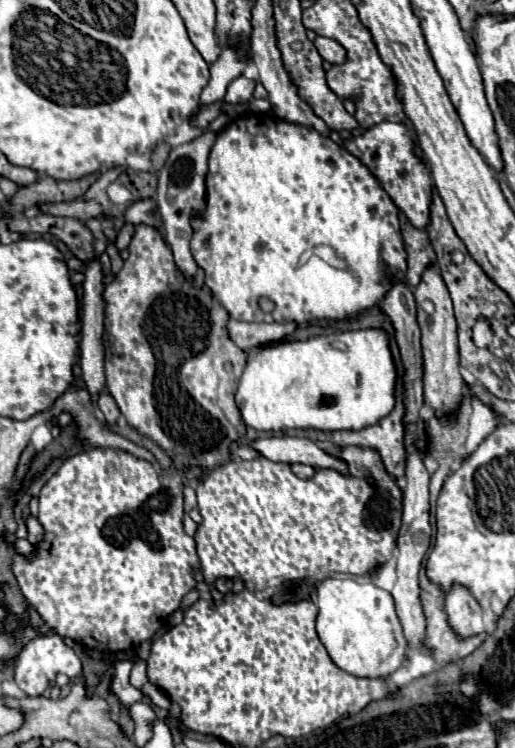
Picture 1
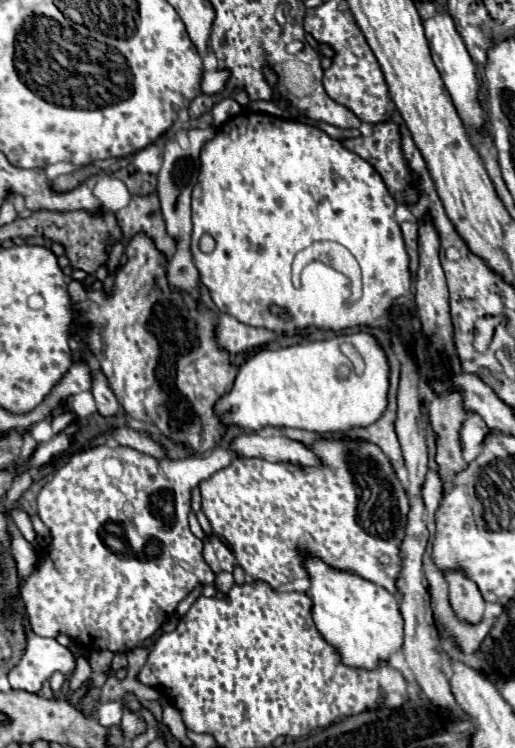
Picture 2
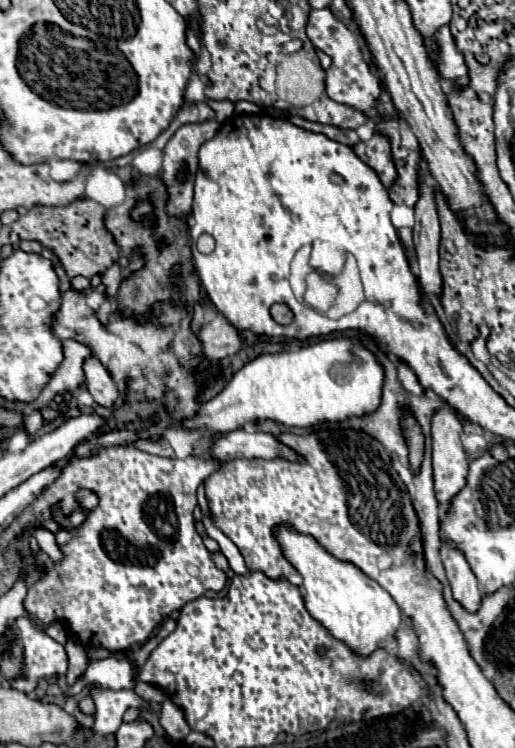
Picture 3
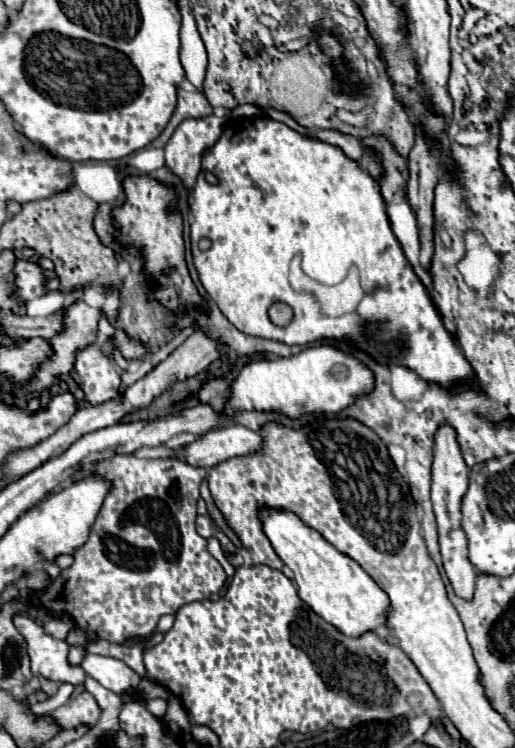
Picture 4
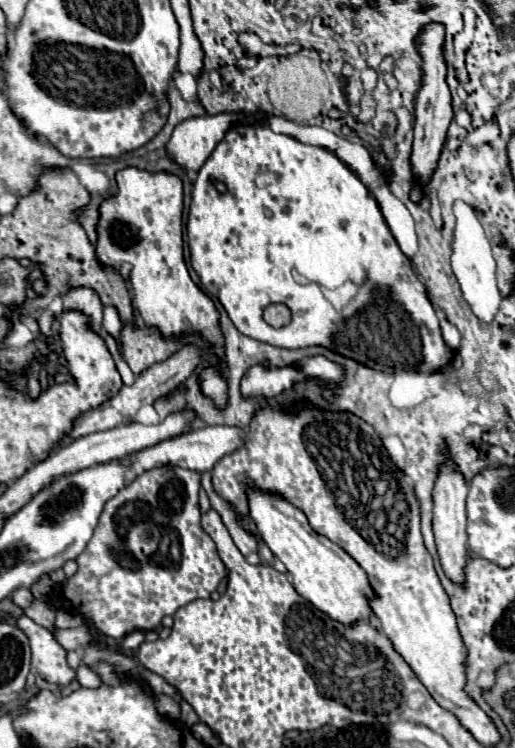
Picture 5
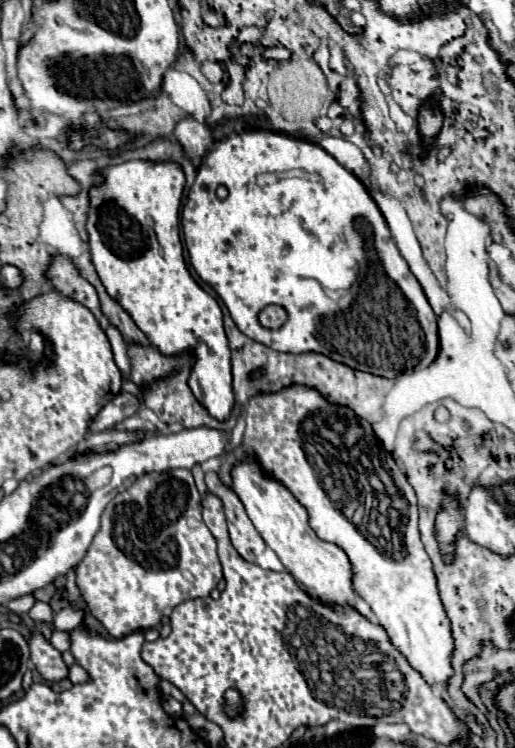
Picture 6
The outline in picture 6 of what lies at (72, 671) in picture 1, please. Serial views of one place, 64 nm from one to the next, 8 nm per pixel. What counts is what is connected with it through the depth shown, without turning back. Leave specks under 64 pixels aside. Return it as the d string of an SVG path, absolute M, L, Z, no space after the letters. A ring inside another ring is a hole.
M34 634L30 640L32 650L32 662L48 682L58 682L68 676L68 666L62 662L62 654L52 648L48 640L44 640L42 634Z

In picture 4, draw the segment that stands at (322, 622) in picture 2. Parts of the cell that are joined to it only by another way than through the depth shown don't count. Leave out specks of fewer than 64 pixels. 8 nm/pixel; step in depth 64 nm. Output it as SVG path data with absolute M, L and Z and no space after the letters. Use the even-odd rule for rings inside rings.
M260 506L258 516L274 552L294 572L298 596L318 616L334 624L346 636L360 636L384 624L388 596L384 596L384 590L378 588L378 584L360 568L360 564L338 552L328 540L324 540L324 536L304 524L300 516L290 510Z

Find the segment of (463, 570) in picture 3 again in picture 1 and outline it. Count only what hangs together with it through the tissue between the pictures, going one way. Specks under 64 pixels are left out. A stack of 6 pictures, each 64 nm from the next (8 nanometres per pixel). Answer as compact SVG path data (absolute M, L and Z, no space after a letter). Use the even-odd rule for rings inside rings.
M454 584L446 596L446 612L448 622L460 636L474 636L486 632L482 606L478 604L476 596L462 584Z

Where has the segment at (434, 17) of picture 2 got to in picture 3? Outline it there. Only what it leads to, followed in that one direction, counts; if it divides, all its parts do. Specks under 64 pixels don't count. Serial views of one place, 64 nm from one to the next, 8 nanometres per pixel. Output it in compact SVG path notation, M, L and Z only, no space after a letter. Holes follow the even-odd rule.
M444 26L440 28L440 32L436 32L436 40L440 44L440 54L438 54L438 70L440 76L456 82L456 84L466 84L466 64L464 58L460 56L460 52L456 52L456 44L450 36L450 28Z

